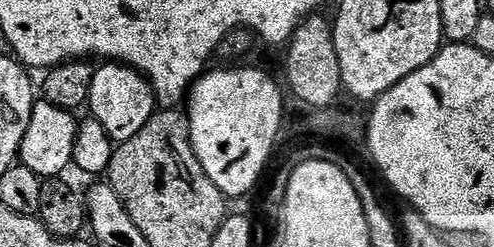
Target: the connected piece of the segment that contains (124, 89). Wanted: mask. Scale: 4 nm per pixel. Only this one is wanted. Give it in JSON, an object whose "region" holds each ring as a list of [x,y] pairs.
{"region":[[[106,62],[100,64],[93,72],[92,83],[87,96],[87,107],[91,109],[90,116],[101,123],[112,142],[123,144],[157,112],[155,92],[151,90],[151,83],[130,65],[122,62]]]}

